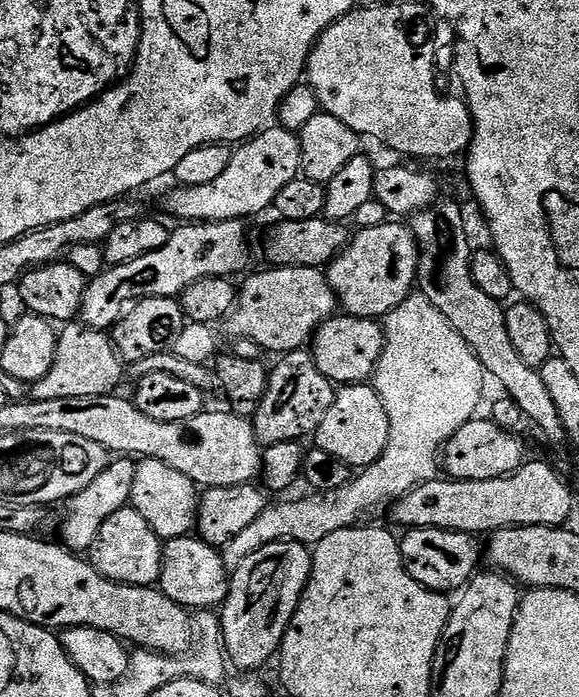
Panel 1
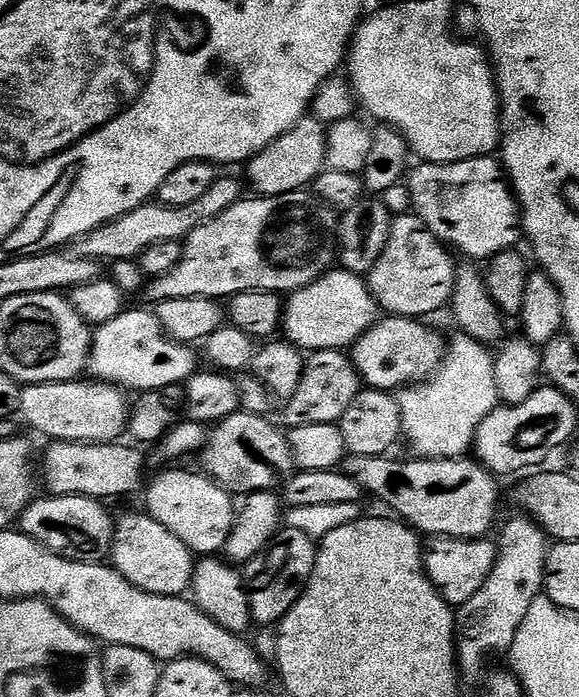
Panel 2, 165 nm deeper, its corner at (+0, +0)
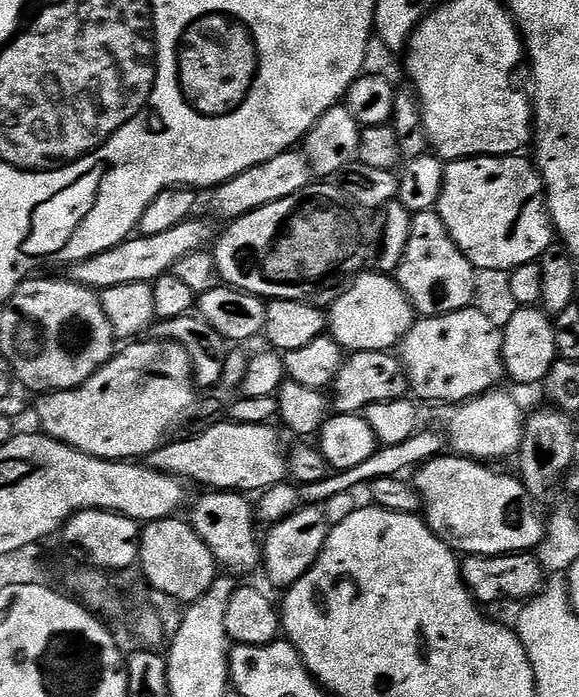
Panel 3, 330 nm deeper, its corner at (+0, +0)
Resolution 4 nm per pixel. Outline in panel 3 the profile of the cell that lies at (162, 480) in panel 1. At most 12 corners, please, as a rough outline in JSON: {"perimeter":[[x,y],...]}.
{"perimeter":[[208,490],[190,523],[217,565],[259,569],[262,544],[249,497]]}

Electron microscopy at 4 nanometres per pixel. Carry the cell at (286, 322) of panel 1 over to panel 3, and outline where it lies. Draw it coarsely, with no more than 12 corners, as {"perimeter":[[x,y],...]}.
{"perimeter":[[365,270],[326,312],[345,353],[395,349],[414,309],[391,275]]}

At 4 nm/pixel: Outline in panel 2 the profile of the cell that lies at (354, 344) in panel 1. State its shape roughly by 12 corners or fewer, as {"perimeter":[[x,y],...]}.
{"perimeter":[[411,316],[377,319],[350,349],[369,389],[435,376],[446,340]]}

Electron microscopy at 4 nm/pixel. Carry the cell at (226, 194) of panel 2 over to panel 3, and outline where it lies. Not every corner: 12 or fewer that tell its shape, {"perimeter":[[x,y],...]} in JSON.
{"perimeter":[[289,150],[221,184],[212,208],[231,222],[313,183]]}

